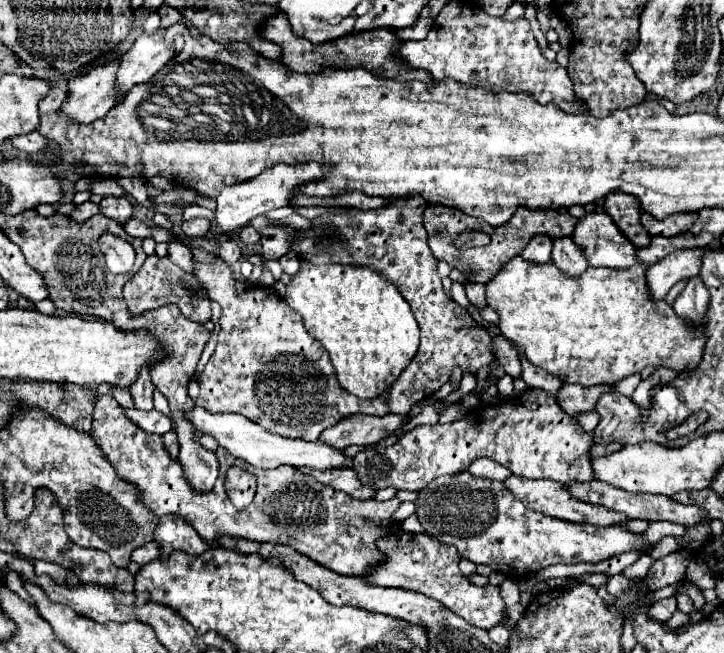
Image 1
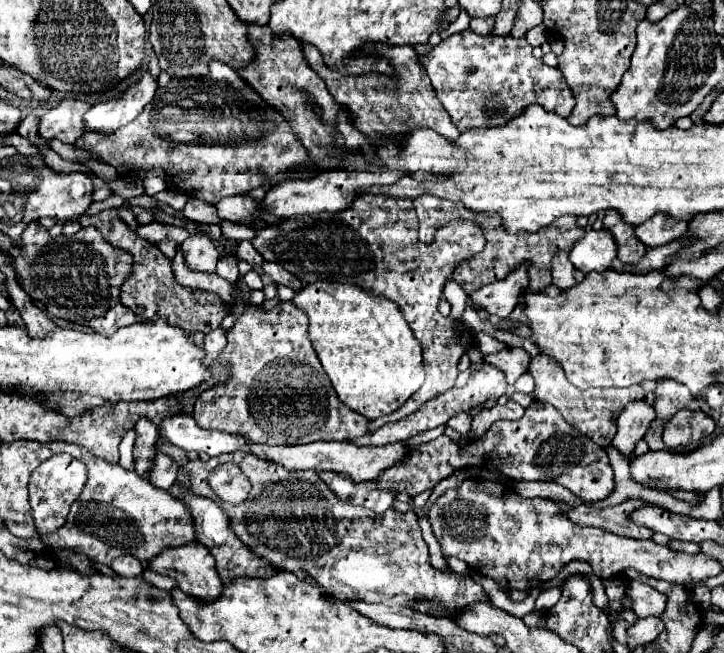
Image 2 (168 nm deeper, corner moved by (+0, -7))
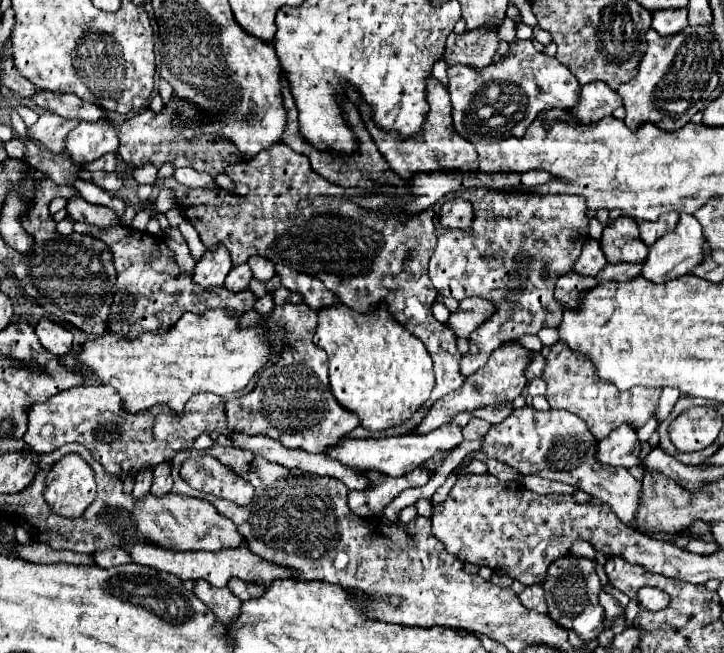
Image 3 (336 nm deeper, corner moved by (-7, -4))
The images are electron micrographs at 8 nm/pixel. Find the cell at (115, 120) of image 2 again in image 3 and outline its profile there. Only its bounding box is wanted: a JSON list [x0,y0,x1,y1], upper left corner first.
[64,124,118,166]

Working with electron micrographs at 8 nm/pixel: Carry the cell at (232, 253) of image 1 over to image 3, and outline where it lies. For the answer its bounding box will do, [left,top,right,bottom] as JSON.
[224,264,252,292]

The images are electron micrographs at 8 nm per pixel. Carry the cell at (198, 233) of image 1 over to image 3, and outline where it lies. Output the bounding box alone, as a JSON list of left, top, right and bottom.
[194,248,232,288]

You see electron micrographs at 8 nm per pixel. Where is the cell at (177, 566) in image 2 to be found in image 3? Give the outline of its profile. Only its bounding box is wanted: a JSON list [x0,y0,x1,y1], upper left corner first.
[194,580,242,626]

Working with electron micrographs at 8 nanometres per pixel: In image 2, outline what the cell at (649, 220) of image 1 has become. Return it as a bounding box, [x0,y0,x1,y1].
[635,215,687,247]

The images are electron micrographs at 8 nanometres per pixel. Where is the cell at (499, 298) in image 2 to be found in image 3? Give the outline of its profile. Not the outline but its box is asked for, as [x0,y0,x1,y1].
[446,298,490,338]

